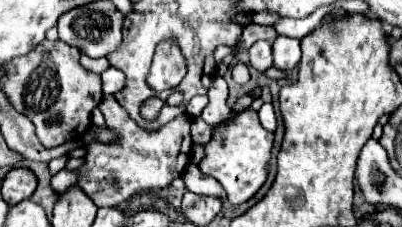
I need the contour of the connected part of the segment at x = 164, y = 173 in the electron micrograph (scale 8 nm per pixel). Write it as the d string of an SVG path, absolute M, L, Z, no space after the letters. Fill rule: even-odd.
M106 95L100 103L106 125L110 131L116 133L114 143L100 143L92 141L86 143L86 155L84 165L76 169L78 185L86 191L92 201L102 205L120 205L130 201L130 197L142 193L142 191L160 191L172 185L176 177L180 177L190 163L190 149L192 149L192 137L190 137L190 125L192 121L188 117L176 117L162 129L148 133L140 129L128 113L124 113L122 107L118 107L118 101L112 95Z

